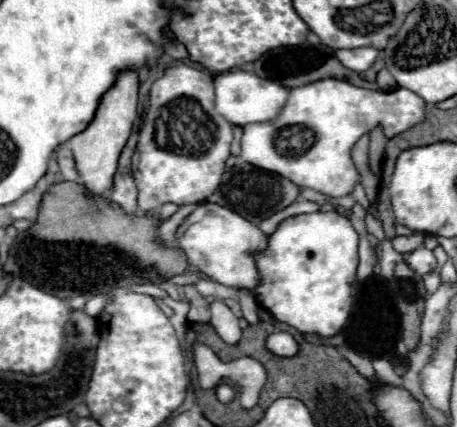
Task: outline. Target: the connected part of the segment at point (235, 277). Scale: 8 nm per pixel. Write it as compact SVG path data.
M212 202L198 204L176 230L178 248L186 254L190 264L194 264L210 280L216 280L224 286L246 290L254 290L260 282L252 254L264 248L264 244L268 242L266 238L268 236L260 232L260 228L256 228L252 222L232 212L230 208Z

